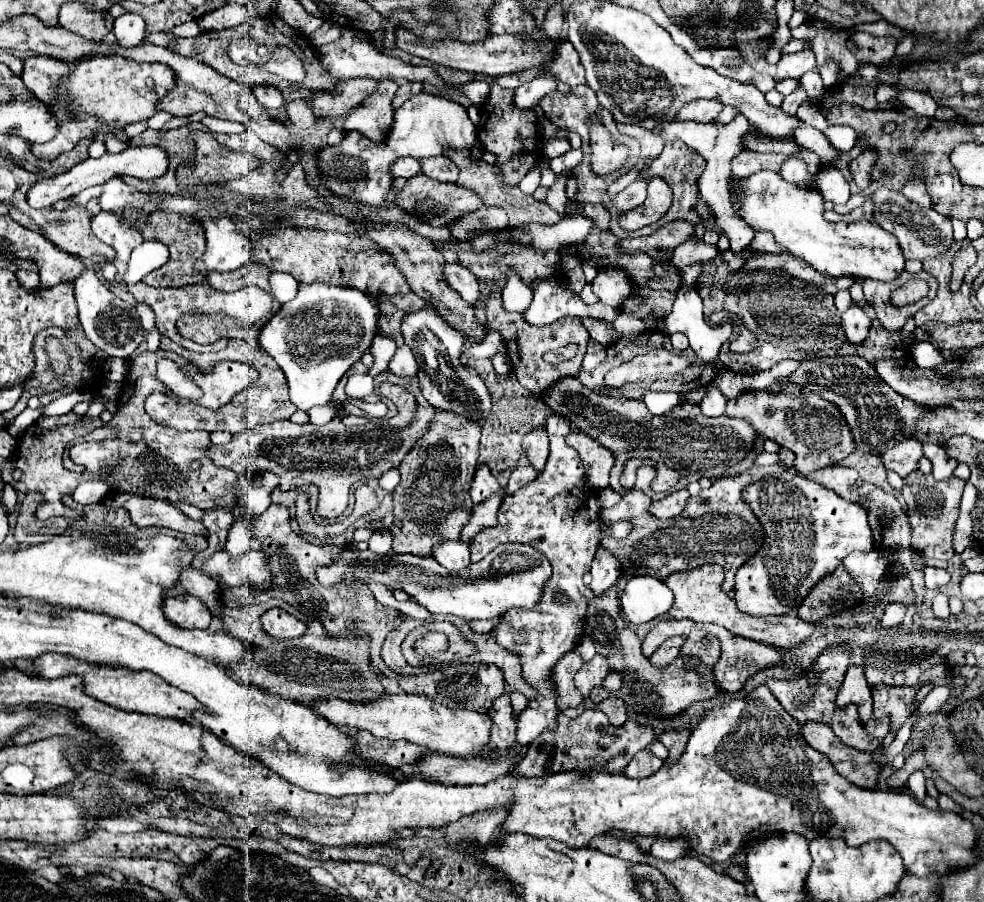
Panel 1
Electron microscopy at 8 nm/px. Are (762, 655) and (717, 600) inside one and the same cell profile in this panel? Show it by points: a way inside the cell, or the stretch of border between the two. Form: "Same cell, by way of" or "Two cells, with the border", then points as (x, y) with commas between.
Two cells, with the border (697, 625), (698, 623), (716, 624), (726, 628), (735, 636), (742, 636), (743, 638), (780, 649)

